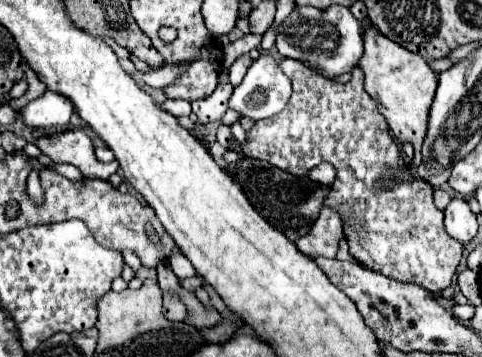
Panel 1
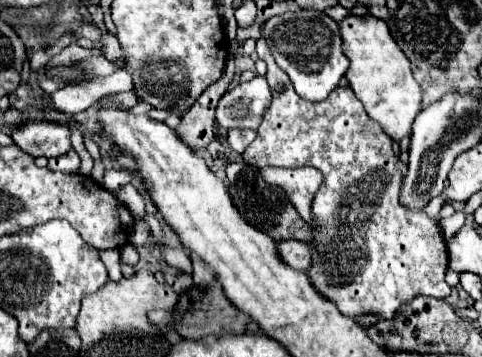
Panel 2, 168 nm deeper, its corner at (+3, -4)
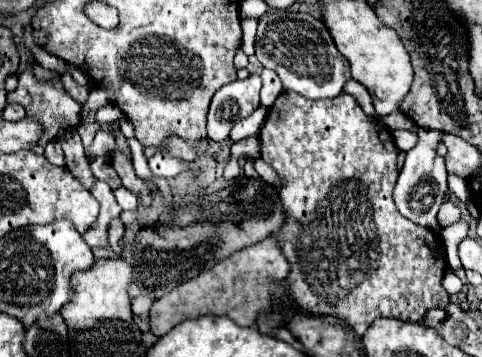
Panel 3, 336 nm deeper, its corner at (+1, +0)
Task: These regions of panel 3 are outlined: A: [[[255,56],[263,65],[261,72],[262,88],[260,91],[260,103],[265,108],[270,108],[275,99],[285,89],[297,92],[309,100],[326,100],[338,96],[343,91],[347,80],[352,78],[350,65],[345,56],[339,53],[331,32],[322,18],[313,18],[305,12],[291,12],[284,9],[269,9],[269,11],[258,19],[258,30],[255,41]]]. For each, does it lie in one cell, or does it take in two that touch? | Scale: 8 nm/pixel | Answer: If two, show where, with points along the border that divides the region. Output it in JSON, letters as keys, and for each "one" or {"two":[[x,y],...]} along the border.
{"A":{"two":[[263,67],[269,67],[276,73],[283,89]]}}

